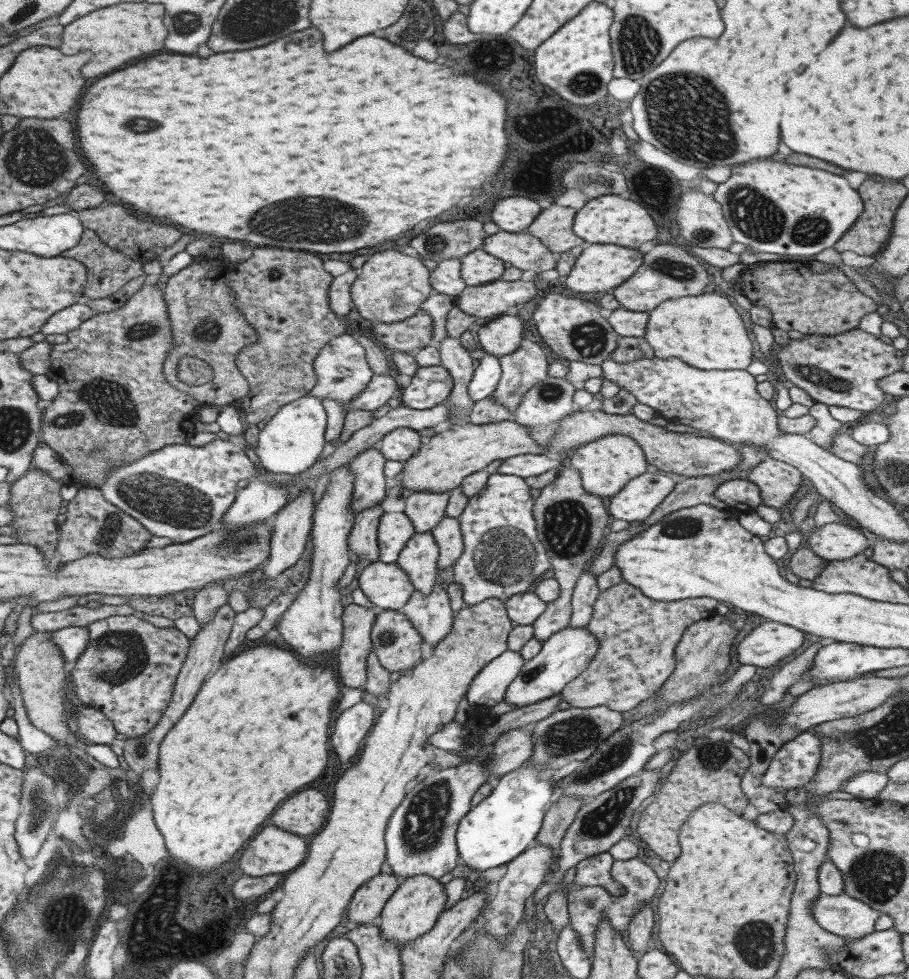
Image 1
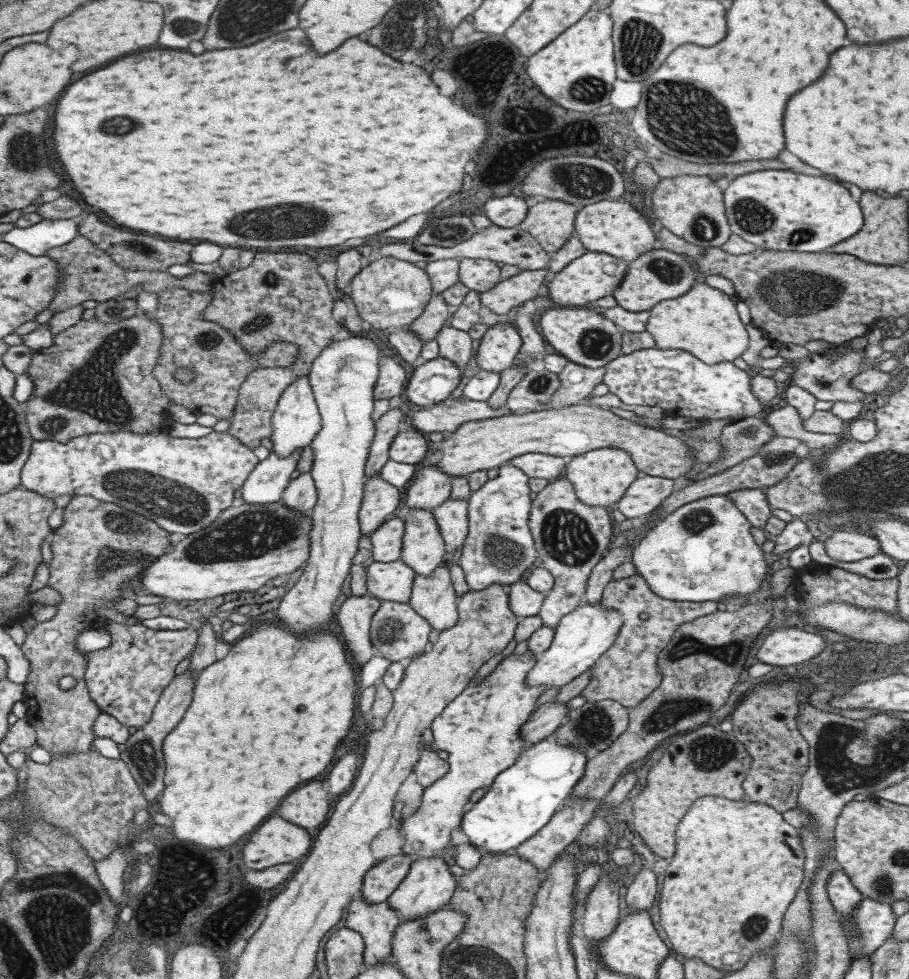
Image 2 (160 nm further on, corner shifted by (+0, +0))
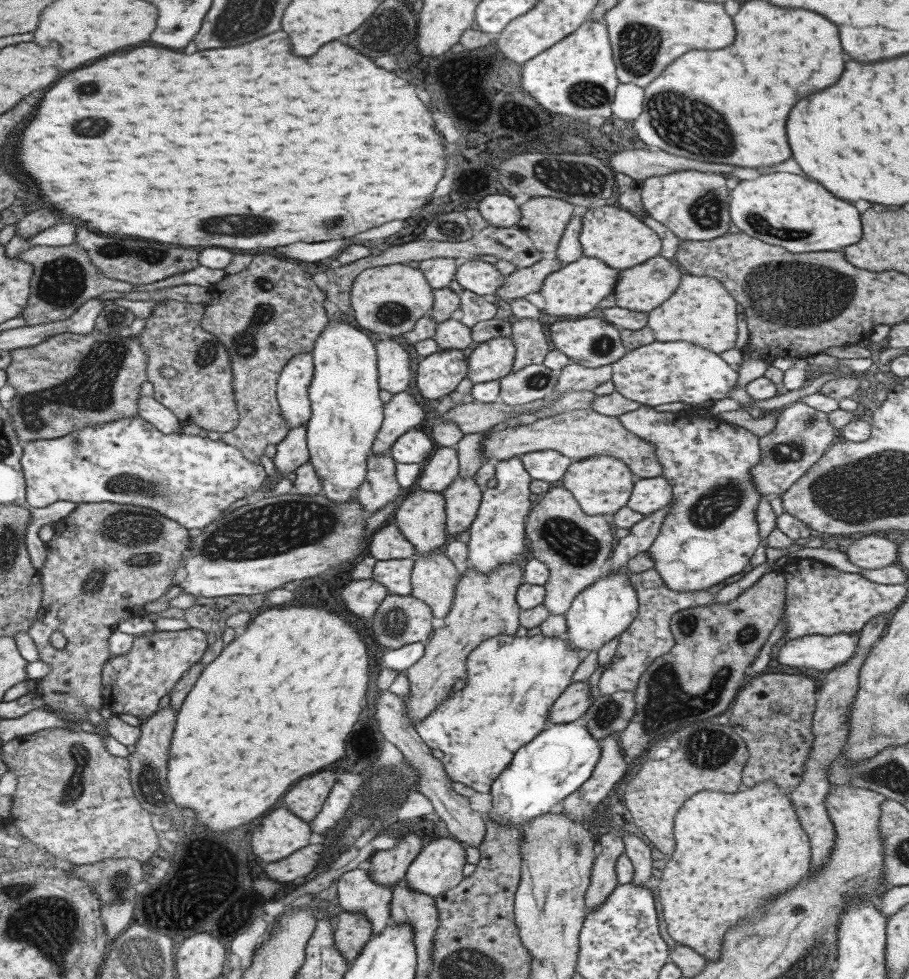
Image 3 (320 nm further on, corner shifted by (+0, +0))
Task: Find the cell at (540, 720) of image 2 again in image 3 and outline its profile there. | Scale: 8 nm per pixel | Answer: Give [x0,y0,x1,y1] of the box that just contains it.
[548,681,592,724]

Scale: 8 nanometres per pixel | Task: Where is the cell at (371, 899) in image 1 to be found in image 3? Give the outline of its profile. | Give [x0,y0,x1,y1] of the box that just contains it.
[366,832,423,888]

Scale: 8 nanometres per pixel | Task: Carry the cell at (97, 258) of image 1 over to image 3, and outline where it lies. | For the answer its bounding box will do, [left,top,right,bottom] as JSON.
[14,243,134,326]

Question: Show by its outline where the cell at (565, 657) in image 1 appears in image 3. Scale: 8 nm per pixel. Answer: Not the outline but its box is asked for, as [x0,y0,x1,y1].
[563,568,639,654]

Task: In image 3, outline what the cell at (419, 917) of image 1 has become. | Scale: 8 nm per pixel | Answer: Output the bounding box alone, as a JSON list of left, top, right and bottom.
[404,836,465,898]

